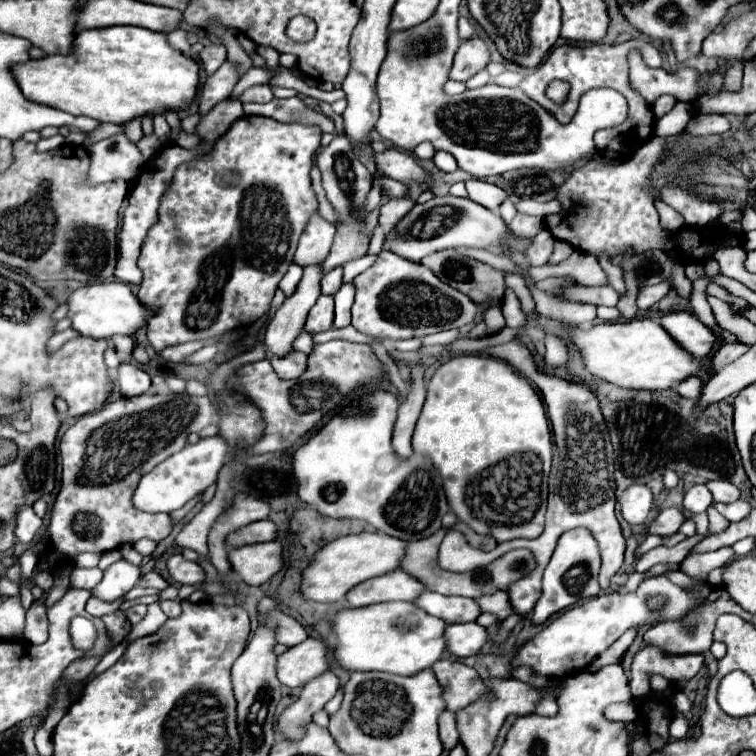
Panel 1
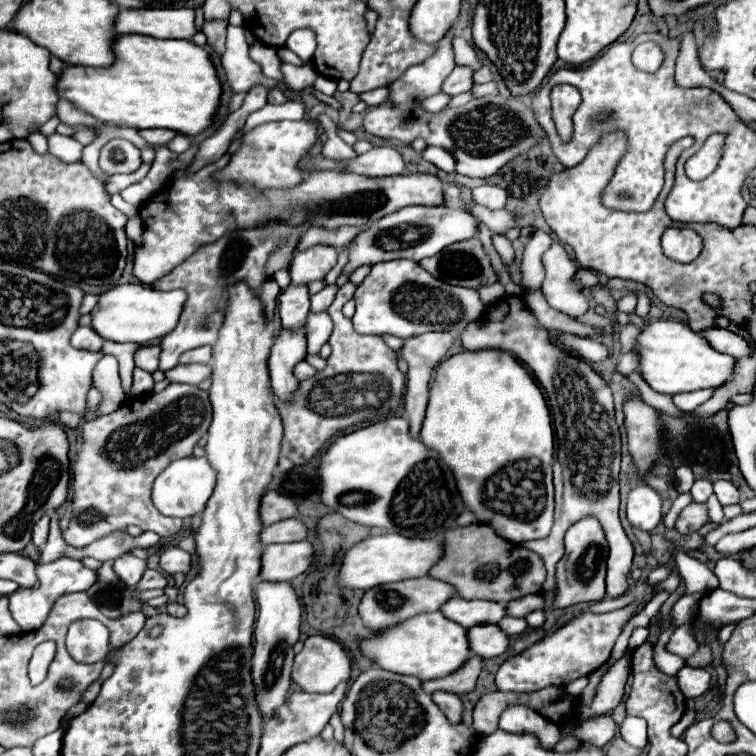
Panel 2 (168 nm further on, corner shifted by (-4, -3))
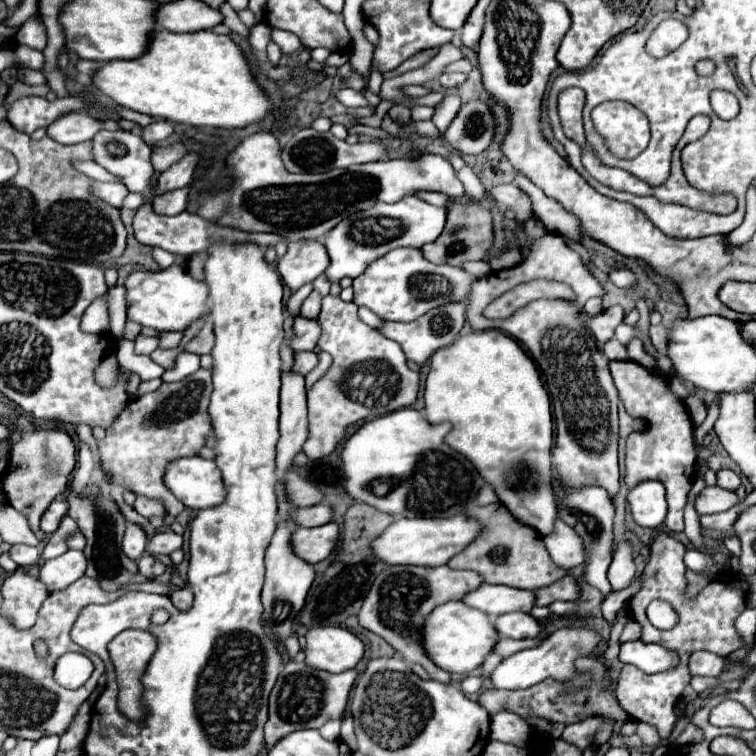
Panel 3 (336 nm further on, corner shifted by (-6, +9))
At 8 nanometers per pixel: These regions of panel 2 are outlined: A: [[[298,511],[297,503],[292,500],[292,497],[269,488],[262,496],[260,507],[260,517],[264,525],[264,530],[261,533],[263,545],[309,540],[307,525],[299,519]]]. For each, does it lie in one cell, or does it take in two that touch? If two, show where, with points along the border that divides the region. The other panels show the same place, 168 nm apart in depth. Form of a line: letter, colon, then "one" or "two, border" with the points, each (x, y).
A: two, border (297, 517), (280, 519), (264, 527)

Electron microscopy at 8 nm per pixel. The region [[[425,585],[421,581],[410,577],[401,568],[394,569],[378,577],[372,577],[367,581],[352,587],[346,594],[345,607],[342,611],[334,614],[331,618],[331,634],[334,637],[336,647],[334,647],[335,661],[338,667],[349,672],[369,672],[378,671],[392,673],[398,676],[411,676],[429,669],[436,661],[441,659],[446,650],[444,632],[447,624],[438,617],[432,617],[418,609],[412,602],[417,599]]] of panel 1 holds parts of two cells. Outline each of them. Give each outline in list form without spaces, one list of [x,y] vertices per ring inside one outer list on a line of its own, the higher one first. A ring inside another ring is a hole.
[[[397,568],[352,587],[346,594],[345,605],[356,608],[381,602],[413,602],[423,590],[426,587],[421,581]]]
[[[381,602],[356,608],[345,605],[342,611],[334,614],[330,622],[330,633],[337,635],[334,637],[335,661],[338,667],[349,672],[378,671],[411,676],[421,672],[422,669],[431,668],[446,650],[444,632],[447,624],[442,619],[432,617],[418,609],[412,602]]]

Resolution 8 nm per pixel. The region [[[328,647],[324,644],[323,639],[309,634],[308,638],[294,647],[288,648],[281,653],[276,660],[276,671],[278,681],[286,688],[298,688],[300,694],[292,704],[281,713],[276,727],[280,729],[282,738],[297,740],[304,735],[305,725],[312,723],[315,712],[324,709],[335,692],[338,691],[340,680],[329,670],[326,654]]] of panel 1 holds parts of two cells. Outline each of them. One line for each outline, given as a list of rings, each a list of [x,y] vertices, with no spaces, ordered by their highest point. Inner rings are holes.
[[[309,634],[308,638],[281,653],[276,660],[278,681],[286,688],[298,688],[329,670],[323,639]]]
[[[327,670],[302,686],[296,701],[289,704],[276,721],[281,737],[293,740],[301,738],[305,725],[312,723],[314,713],[324,709],[325,704],[335,696],[339,683],[339,678]]]

